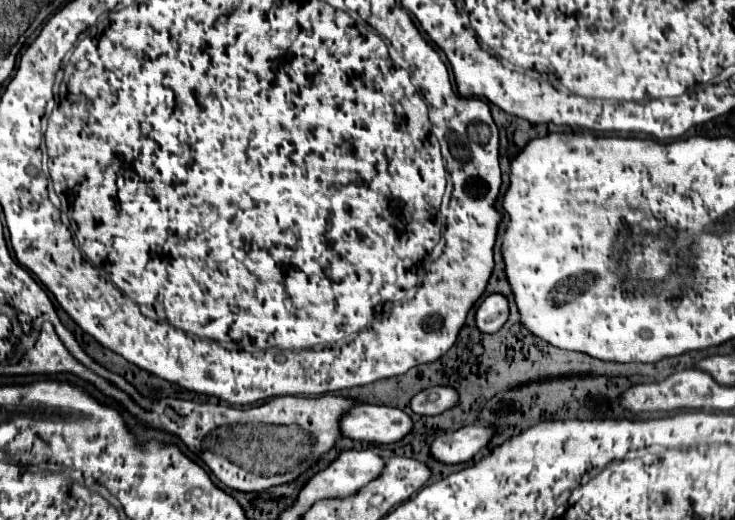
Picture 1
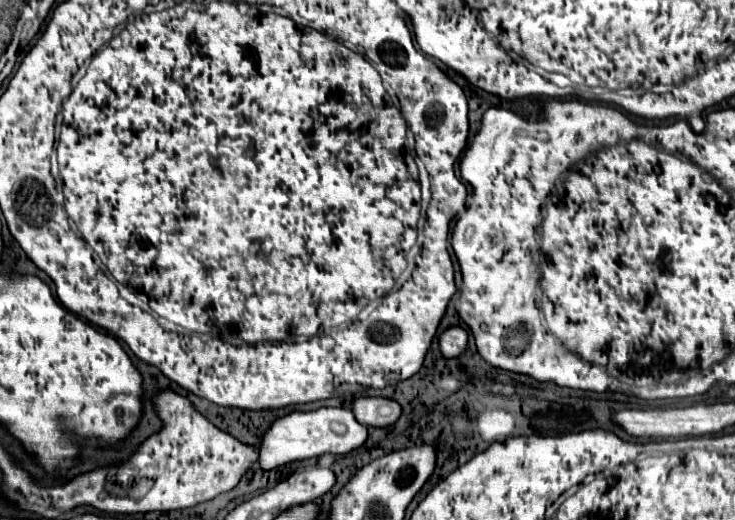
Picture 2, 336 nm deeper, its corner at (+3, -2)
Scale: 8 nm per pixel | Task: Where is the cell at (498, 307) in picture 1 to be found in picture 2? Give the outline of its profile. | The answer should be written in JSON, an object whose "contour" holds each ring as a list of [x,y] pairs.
{"contour":[[[451,327],[439,337],[439,349],[445,359],[459,357],[467,347],[467,331],[463,327]]]}

